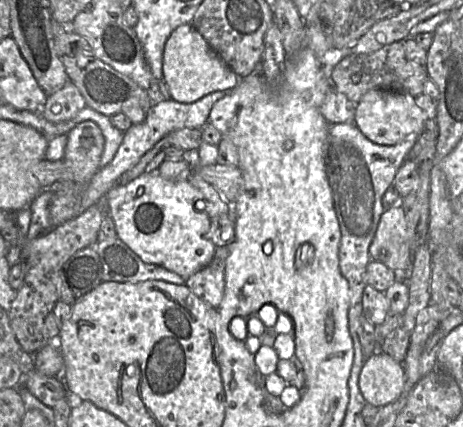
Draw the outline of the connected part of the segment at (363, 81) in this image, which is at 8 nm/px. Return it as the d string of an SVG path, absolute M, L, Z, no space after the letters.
M397 41L370 54L346 53L331 73L332 87L356 104L372 89L407 92L414 97L422 94L429 77L426 66L408 60L403 43Z

